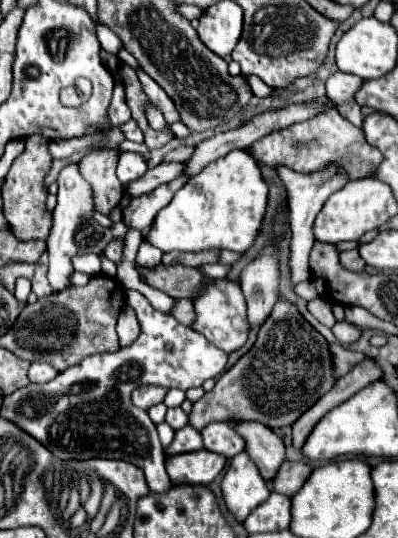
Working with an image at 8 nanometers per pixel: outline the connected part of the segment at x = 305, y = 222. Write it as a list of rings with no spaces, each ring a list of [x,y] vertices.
[[[331,163],[331,165],[325,165],[325,169],[319,169],[315,173],[295,173],[293,169],[279,165],[277,175],[285,183],[287,195],[289,195],[287,201],[289,201],[289,225],[291,225],[291,261],[289,261],[291,275],[293,275],[293,283],[301,283],[311,277],[309,251],[315,243],[315,237],[311,231],[315,215],[321,211],[321,205],[325,203],[325,199],[331,193],[343,189],[349,183],[349,173],[345,173],[345,169],[341,169],[341,165]]]

